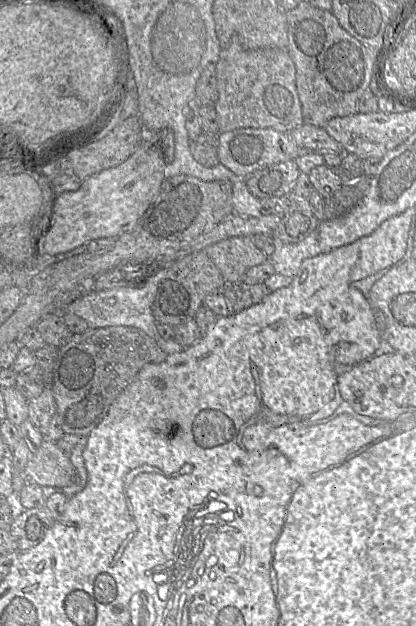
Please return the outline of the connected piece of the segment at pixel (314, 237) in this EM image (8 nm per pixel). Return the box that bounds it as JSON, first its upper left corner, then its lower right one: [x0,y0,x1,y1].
[269,226,320,277]

